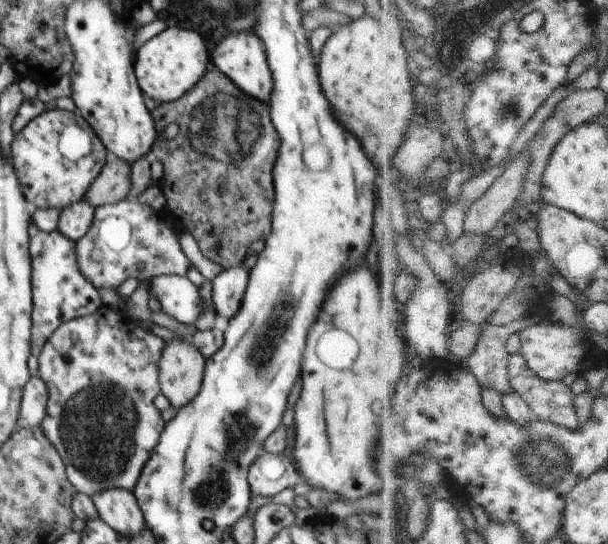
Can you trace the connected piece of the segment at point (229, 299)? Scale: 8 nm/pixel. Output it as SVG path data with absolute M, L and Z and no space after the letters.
M240 263L224 269L211 281L213 305L217 314L231 319L239 311L248 284L248 272Z

